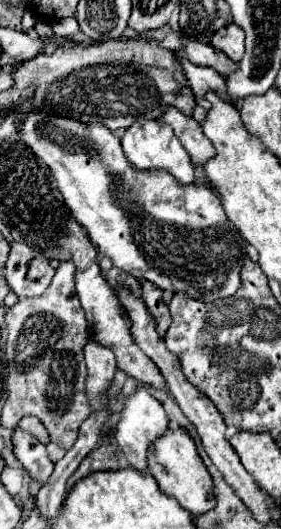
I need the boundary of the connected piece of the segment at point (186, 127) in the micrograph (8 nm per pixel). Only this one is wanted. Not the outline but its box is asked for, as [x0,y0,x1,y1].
[158,108,216,166]

